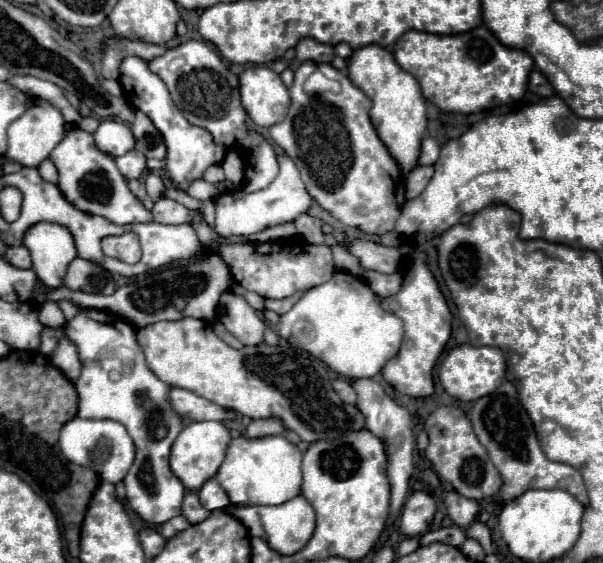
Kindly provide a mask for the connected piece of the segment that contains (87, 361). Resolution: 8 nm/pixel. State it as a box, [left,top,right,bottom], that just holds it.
[66,309,186,525]

